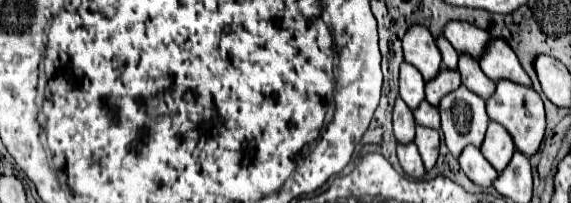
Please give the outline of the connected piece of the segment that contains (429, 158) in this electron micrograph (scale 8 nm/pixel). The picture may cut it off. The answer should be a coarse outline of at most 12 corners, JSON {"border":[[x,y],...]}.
{"border":[[417,127],[413,143],[419,147],[425,169],[439,157],[439,131]]}

